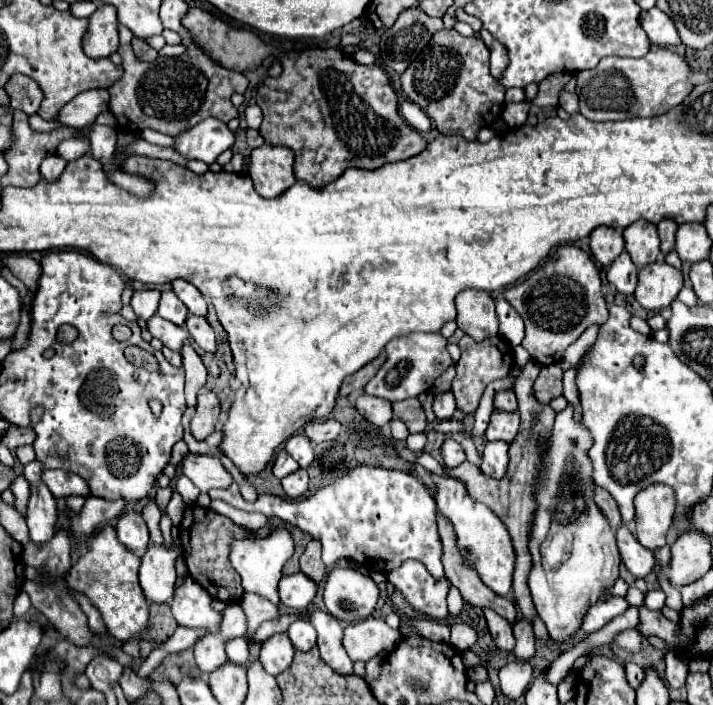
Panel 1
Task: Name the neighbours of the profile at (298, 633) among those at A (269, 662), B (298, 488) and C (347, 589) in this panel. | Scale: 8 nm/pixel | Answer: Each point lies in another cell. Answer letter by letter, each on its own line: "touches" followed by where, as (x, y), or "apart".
A: touches (290, 641)
B: apart
C: apart

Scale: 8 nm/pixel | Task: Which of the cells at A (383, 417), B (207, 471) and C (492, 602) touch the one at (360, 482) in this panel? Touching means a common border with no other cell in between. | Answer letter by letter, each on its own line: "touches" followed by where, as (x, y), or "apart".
A: apart
B: touches (218, 488)
C: touches (440, 543)

